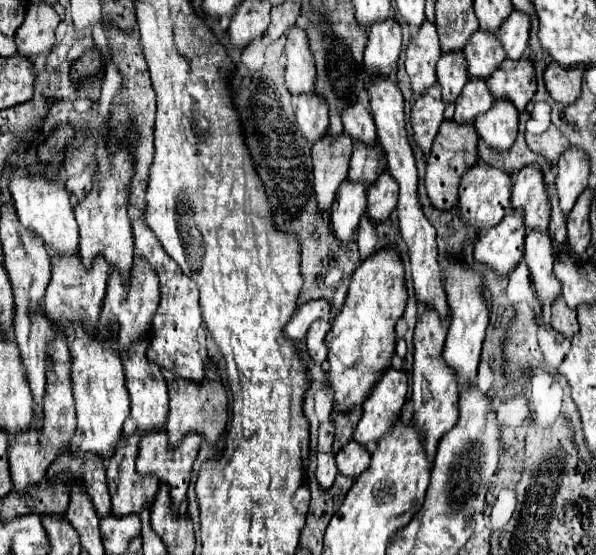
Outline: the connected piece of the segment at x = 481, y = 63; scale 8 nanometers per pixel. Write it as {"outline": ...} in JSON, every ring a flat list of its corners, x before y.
{"outline":[[477,31,475,37,471,37,471,43,467,43,463,53,471,79,489,79,489,75,505,61,503,47,499,47,499,39,483,31]]}

